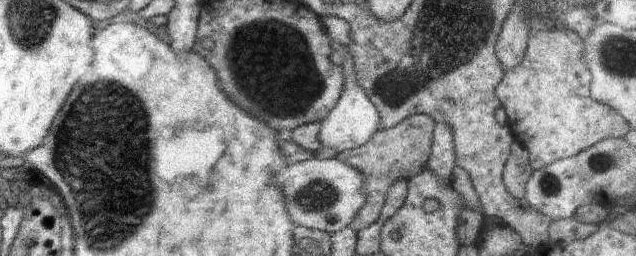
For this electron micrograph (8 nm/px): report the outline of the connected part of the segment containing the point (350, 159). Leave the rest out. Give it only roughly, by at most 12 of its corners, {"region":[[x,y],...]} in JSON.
{"region":[[417,114],[336,158],[365,176],[350,228],[380,218],[395,179],[426,170],[436,123]]}

